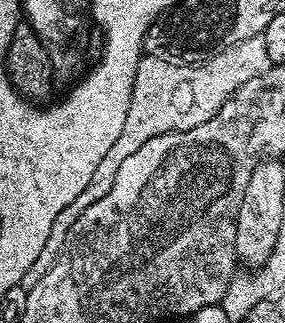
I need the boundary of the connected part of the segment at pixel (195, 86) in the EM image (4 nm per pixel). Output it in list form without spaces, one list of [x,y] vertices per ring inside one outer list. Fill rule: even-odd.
[[[254,35],[241,43],[243,47],[233,45],[224,49],[227,55],[223,52],[217,53],[211,59],[194,65],[172,61],[155,53],[144,54],[137,65],[131,90],[131,104],[129,113],[125,113],[125,125],[121,125],[121,137],[113,141],[109,153],[105,153],[101,165],[97,165],[97,170],[89,177],[85,189],[81,189],[81,193],[77,193],[77,197],[73,197],[73,201],[69,201],[69,205],[65,205],[65,209],[57,213],[53,221],[53,229],[49,229],[49,241],[45,241],[45,249],[41,249],[29,273],[25,273],[22,286],[32,287],[37,285],[37,281],[41,281],[41,277],[45,277],[45,273],[59,256],[73,221],[77,221],[77,217],[81,217],[81,213],[85,213],[85,209],[89,209],[93,201],[105,197],[105,193],[113,189],[113,177],[117,177],[117,169],[121,169],[121,161],[125,161],[125,157],[137,153],[137,149],[141,149],[145,141],[153,141],[153,137],[161,137],[170,131],[193,129],[193,125],[201,125],[209,121],[209,117],[217,114],[221,105],[225,105],[225,101],[229,101],[229,97],[237,93],[237,89],[241,89],[245,81],[253,77],[261,77],[261,73],[267,71],[269,64],[263,36]]]

